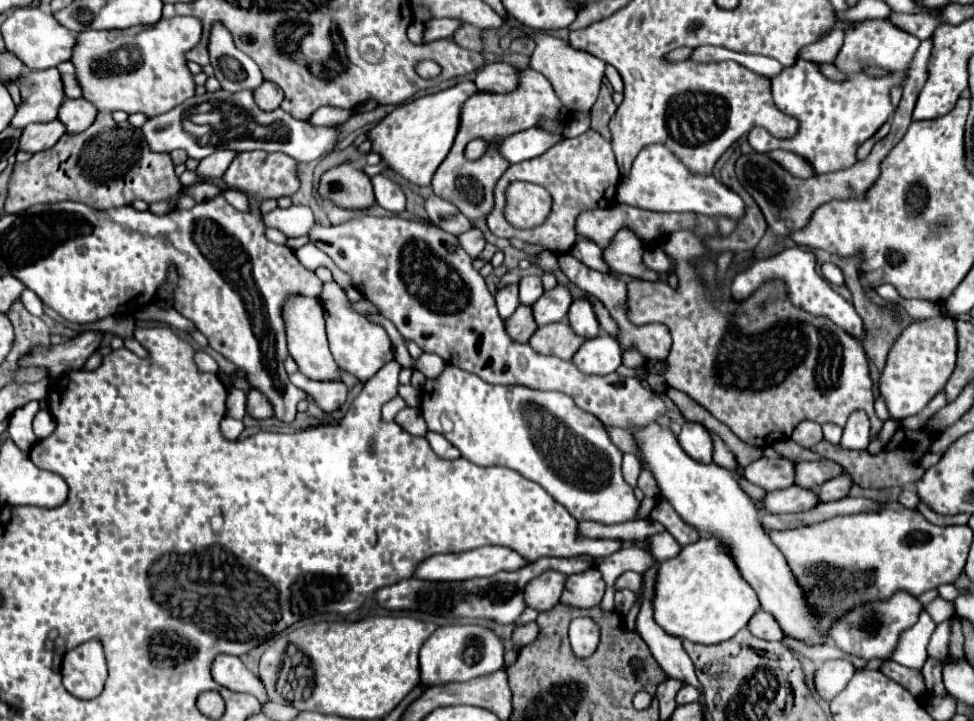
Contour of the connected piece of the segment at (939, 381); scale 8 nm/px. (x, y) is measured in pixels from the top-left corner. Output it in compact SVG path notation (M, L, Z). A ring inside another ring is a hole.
M937 316L909 324L891 346L887 364L879 376L879 394L887 404L889 416L893 420L903 420L921 412L927 402L947 384L955 370L955 356L957 338L955 320L951 316Z

